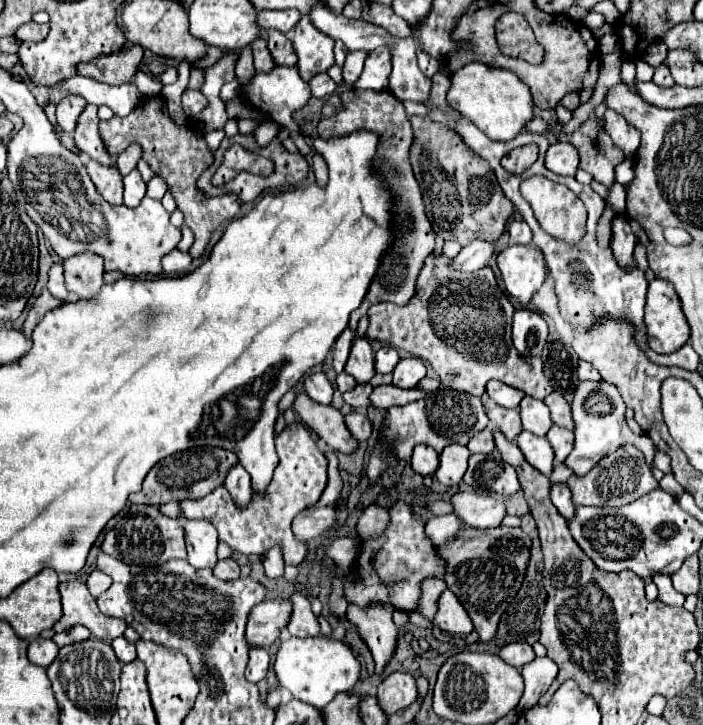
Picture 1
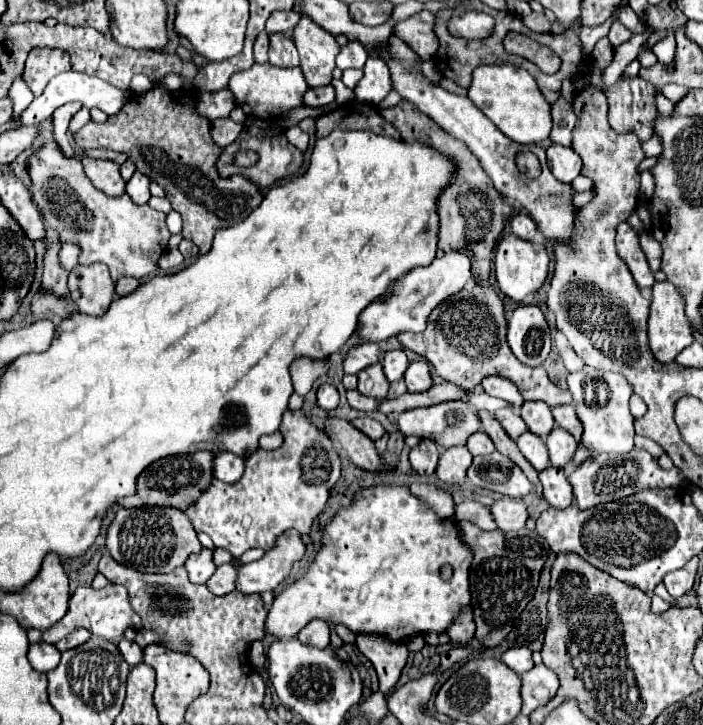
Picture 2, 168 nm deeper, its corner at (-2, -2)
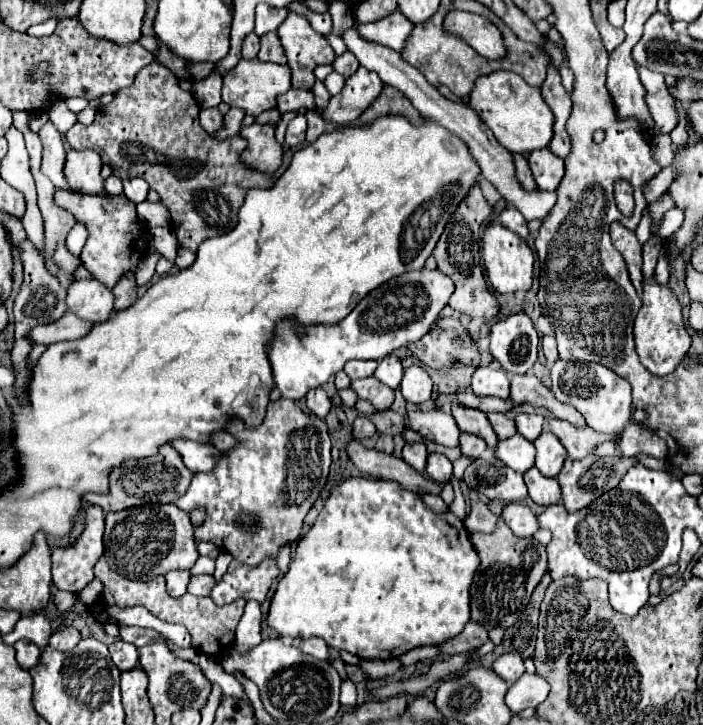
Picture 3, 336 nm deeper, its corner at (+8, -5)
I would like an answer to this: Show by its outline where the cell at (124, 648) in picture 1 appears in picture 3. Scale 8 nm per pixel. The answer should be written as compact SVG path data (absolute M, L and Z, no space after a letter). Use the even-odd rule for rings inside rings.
M116 641L112 643L110 647L110 655L112 655L112 661L114 665L120 669L120 671L130 671L134 667L138 667L138 649L126 641Z

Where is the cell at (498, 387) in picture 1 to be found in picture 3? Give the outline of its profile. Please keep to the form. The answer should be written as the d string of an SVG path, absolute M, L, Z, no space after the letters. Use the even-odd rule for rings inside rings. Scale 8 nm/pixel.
M478 367L472 375L472 383L470 389L480 395L492 395L492 397L502 397L508 399L510 391L508 391L508 373L504 373L502 369L490 369L490 367Z

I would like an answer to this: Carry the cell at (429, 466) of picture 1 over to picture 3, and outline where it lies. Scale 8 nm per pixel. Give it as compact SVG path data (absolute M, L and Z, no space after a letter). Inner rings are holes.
M416 441L416 443L406 443L404 445L404 453L402 453L404 461L412 467L416 467L416 471L424 471L426 467L426 459L428 459L428 451L426 451L426 445L422 441Z

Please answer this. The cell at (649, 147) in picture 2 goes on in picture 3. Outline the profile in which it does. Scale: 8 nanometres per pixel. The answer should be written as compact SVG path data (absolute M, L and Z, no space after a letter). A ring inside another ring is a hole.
M638 69L642 85L646 87L646 103L654 119L654 133L670 133L678 125L678 111L674 107L674 97L670 97L666 81L660 73L648 69Z

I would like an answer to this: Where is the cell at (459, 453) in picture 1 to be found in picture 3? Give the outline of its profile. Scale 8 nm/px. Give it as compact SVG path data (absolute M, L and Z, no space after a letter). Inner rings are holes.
M430 453L426 473L430 479L434 479L438 483L448 483L448 479L452 475L452 463L440 453Z

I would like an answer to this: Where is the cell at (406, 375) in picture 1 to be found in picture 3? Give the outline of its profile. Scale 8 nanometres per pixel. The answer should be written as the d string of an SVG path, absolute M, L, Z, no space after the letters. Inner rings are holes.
M418 365L404 371L404 379L402 379L400 387L402 387L404 399L410 403L416 403L416 405L430 401L430 397L432 397L432 379L426 373L426 369L422 369Z

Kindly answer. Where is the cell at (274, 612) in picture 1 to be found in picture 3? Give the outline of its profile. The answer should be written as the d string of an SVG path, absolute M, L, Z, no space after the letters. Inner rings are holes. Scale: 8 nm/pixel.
M350 477L332 489L330 497L324 503L324 509L318 513L314 525L298 541L296 555L290 563L290 569L280 579L278 589L272 597L268 625L272 629L276 629L282 637L304 637L304 639L306 637L320 637L332 649L348 651L352 655L358 655L360 659L386 659L386 661L398 659L400 655L404 655L416 647L442 645L444 641L456 637L464 629L464 625L470 621L470 585L472 585L472 579L474 579L478 567L480 567L480 559L470 543L470 535L468 535L464 523L452 511L436 513L436 511L428 509L420 495L400 487L396 481L370 479L370 477Z

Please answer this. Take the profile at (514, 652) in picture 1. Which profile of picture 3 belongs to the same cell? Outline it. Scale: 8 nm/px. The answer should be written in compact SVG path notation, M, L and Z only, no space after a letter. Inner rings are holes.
M504 653L504 655L500 655L500 657L494 661L492 669L494 669L508 685L512 685L514 681L518 681L518 679L524 675L524 661L522 661L522 657L520 657L518 653Z

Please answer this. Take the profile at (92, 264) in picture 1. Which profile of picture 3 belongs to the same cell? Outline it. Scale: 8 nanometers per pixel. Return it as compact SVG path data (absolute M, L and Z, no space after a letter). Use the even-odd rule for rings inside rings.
M80 279L70 285L66 303L68 309L80 319L86 319L90 323L102 323L108 321L112 315L114 295L108 287L104 287L104 283L96 279Z

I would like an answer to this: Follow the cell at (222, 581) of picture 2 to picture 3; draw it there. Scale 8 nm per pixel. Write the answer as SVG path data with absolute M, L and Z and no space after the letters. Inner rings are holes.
M196 575L196 577L190 577L188 593L198 595L198 597L208 597L214 585L216 585L216 581L212 575Z

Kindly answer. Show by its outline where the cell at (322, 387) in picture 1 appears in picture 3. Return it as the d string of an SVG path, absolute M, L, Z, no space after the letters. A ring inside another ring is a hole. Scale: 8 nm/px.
M312 389L306 395L306 405L314 415L326 417L330 411L330 397L324 393L324 389Z

